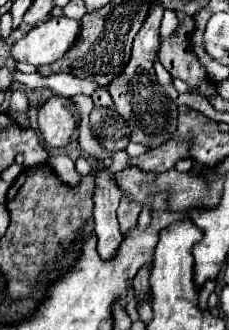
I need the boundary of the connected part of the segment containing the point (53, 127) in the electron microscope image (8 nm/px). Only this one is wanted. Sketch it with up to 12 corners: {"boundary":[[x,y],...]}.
{"boundary":[[52,96],[38,110],[38,128],[50,148],[78,137],[72,102]]}

